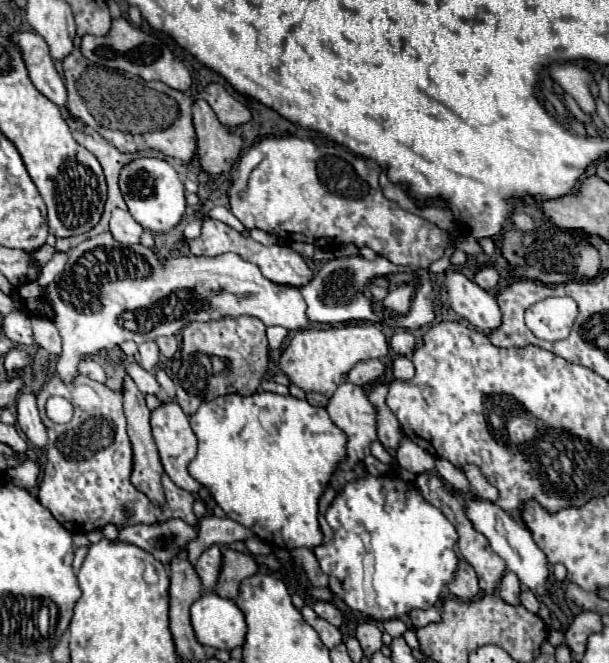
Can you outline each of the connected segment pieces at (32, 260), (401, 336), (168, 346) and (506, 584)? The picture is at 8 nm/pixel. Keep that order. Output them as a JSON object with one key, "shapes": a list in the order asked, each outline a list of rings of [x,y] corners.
{"shapes":[[[[41,245],[41,247],[37,247],[37,249],[33,249],[31,253],[27,253],[29,255],[29,265],[33,265],[33,267],[43,267],[51,257],[53,257],[53,253],[55,253],[55,247],[51,247],[51,245]]],[[[399,331],[391,337],[389,341],[393,353],[397,355],[405,355],[405,357],[411,357],[413,355],[413,349],[415,349],[415,337],[409,333],[409,331]]],[[[159,337],[157,339],[157,345],[159,345],[159,351],[165,355],[165,357],[173,357],[175,351],[179,349],[179,343],[177,343],[177,337]]],[[[505,571],[505,575],[499,581],[499,595],[503,601],[511,605],[519,605],[519,593],[521,593],[521,583],[515,573]]]]}

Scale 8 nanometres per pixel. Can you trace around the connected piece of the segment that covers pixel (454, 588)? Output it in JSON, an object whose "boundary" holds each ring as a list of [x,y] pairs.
{"boundary":[[[459,557],[459,563],[457,563],[457,569],[455,569],[455,575],[453,579],[447,583],[447,589],[459,597],[461,601],[471,601],[477,593],[479,593],[479,585],[477,585],[477,575],[473,571],[473,567],[463,559]]]}

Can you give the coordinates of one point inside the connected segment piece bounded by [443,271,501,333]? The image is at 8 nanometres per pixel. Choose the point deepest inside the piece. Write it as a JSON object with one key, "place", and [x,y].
{"place":[466,297]}

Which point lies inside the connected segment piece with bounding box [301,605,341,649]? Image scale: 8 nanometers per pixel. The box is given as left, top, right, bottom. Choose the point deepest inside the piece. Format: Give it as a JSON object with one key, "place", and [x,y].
{"place":[331,636]}

